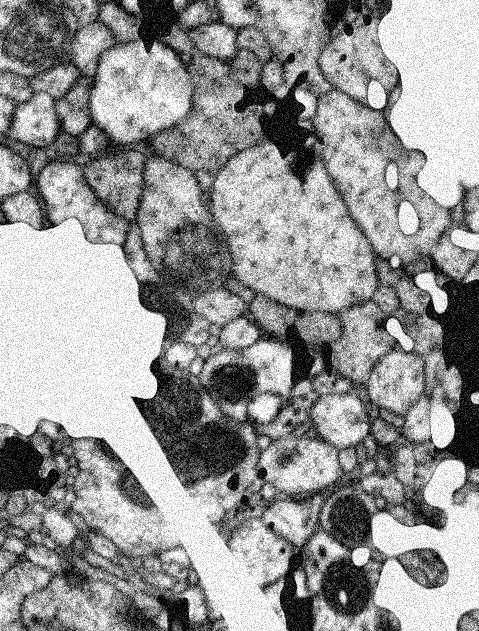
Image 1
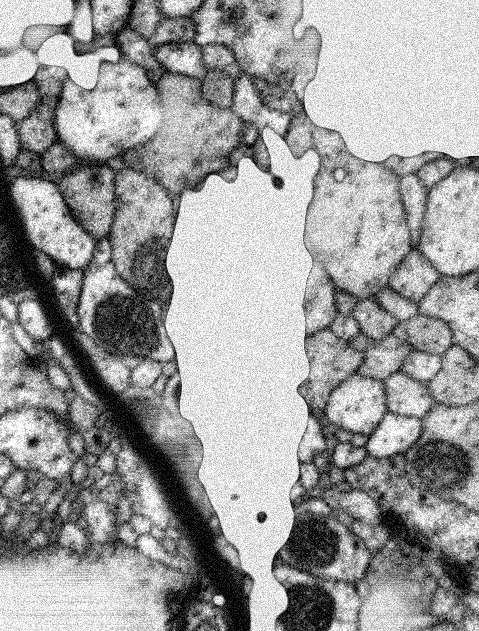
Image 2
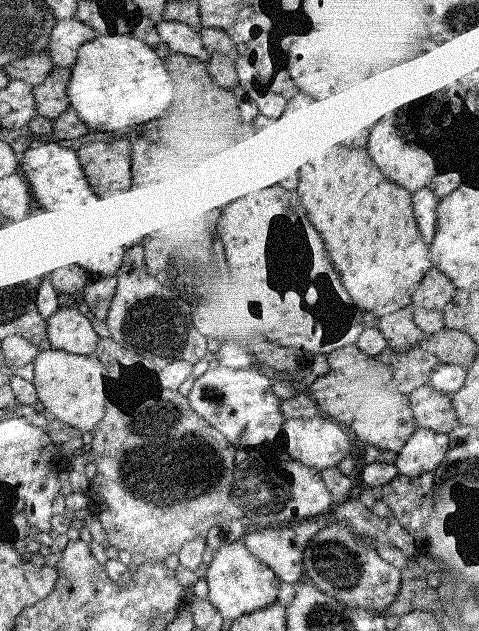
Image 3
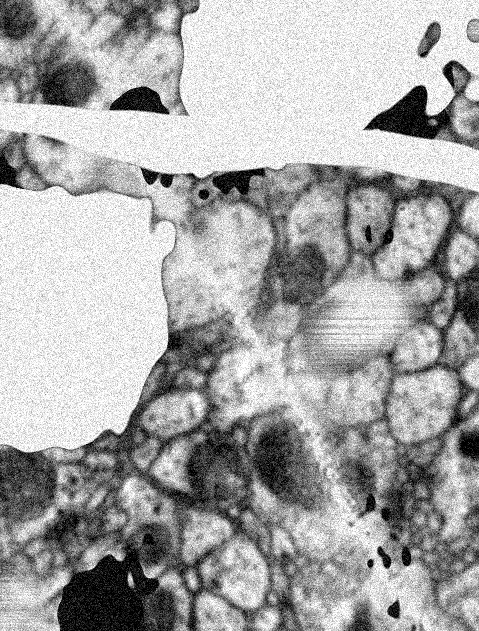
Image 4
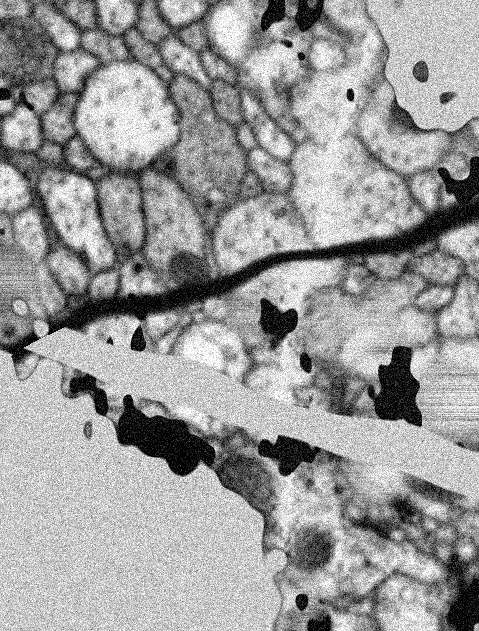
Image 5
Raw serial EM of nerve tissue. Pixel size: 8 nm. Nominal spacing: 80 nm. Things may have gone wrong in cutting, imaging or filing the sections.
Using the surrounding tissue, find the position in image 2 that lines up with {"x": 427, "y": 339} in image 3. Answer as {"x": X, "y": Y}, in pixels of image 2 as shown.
{"x": 401, "y": 327}

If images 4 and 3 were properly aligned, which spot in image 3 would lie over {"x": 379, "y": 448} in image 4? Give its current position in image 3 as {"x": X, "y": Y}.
{"x": 107, "y": 427}

